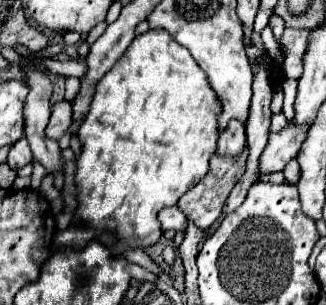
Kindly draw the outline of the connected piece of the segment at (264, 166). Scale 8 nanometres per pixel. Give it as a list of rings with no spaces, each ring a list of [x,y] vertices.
[[[286,126],[284,130],[270,134],[270,142],[260,158],[260,174],[280,172],[288,164],[288,160],[296,158],[302,142],[306,140],[306,132],[302,126]]]

